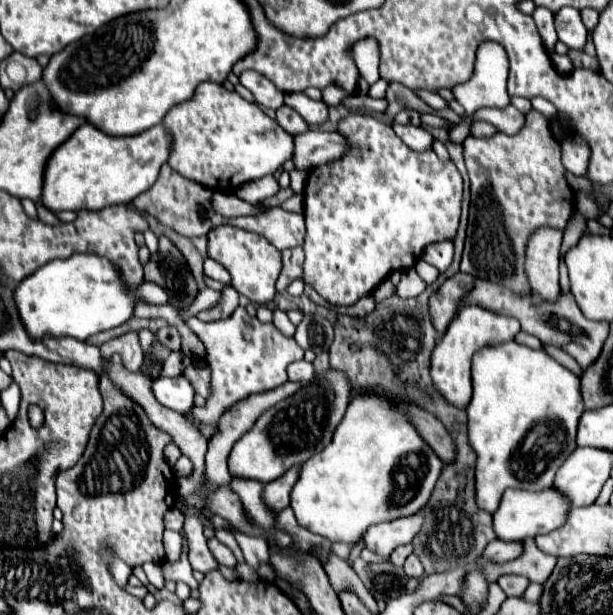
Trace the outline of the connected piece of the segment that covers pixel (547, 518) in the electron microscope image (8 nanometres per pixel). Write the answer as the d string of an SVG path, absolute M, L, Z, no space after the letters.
M553 486L539 490L539 492L507 488L501 498L499 510L493 514L493 526L501 540L523 542L527 538L535 538L539 534L549 534L551 530L557 530L559 526L563 526L563 522L567 522L569 512L571 512L569 498Z

